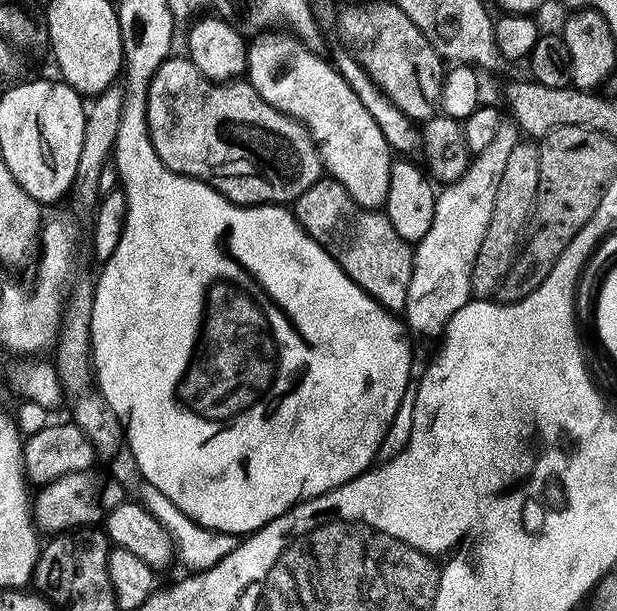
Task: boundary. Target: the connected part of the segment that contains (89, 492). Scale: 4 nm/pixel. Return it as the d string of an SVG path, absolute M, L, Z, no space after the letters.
M94 469L66 474L38 487L39 495L33 498L33 522L37 527L50 532L66 532L80 528L91 528L102 523L113 508L125 500L123 485L106 472L95 474Z

